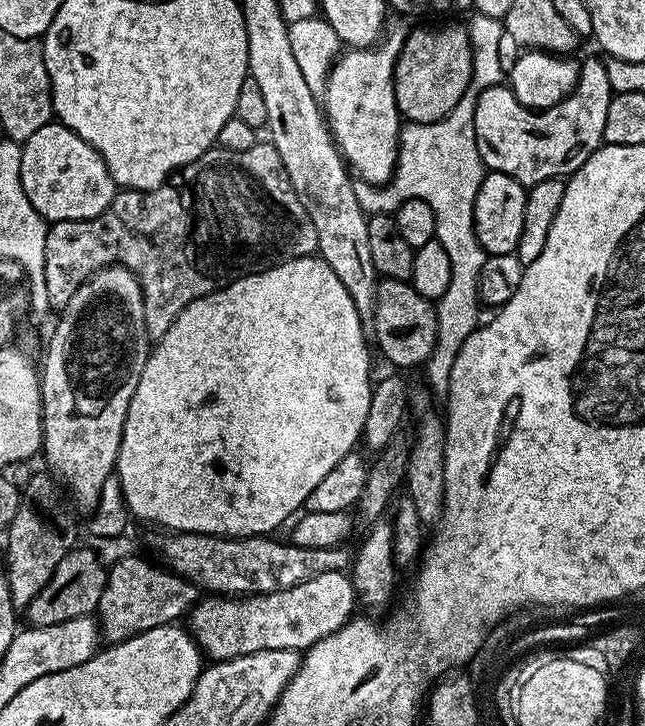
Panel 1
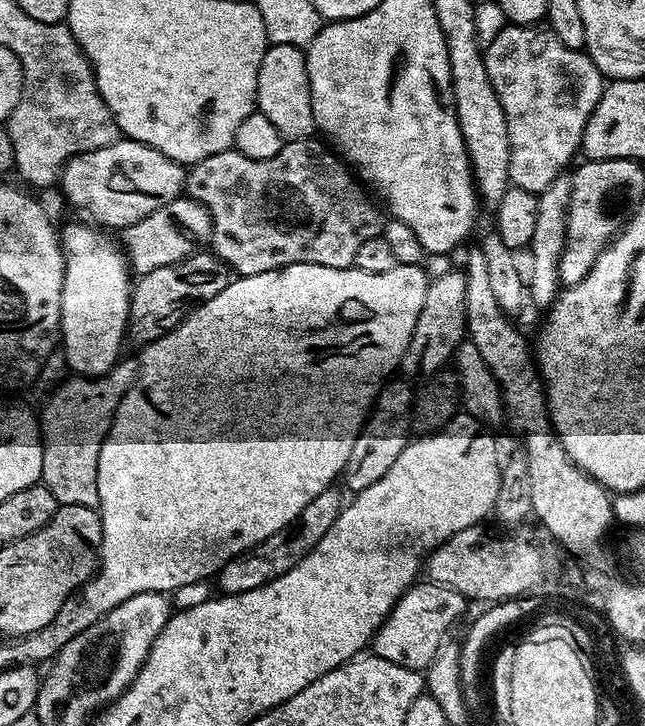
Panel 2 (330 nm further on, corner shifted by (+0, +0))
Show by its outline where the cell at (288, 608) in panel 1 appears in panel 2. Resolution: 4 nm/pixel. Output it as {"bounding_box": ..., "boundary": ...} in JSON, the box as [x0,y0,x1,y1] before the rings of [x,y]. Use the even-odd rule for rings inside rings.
{"bounding_box":[371,582,469,673],"boundary":[[[417,582],[403,592],[382,626],[372,635],[371,651],[386,658],[386,662],[394,662],[394,666],[423,673],[432,665],[432,659],[445,643],[444,635],[463,618],[468,607],[469,601],[458,594],[458,590],[431,582]]]}

